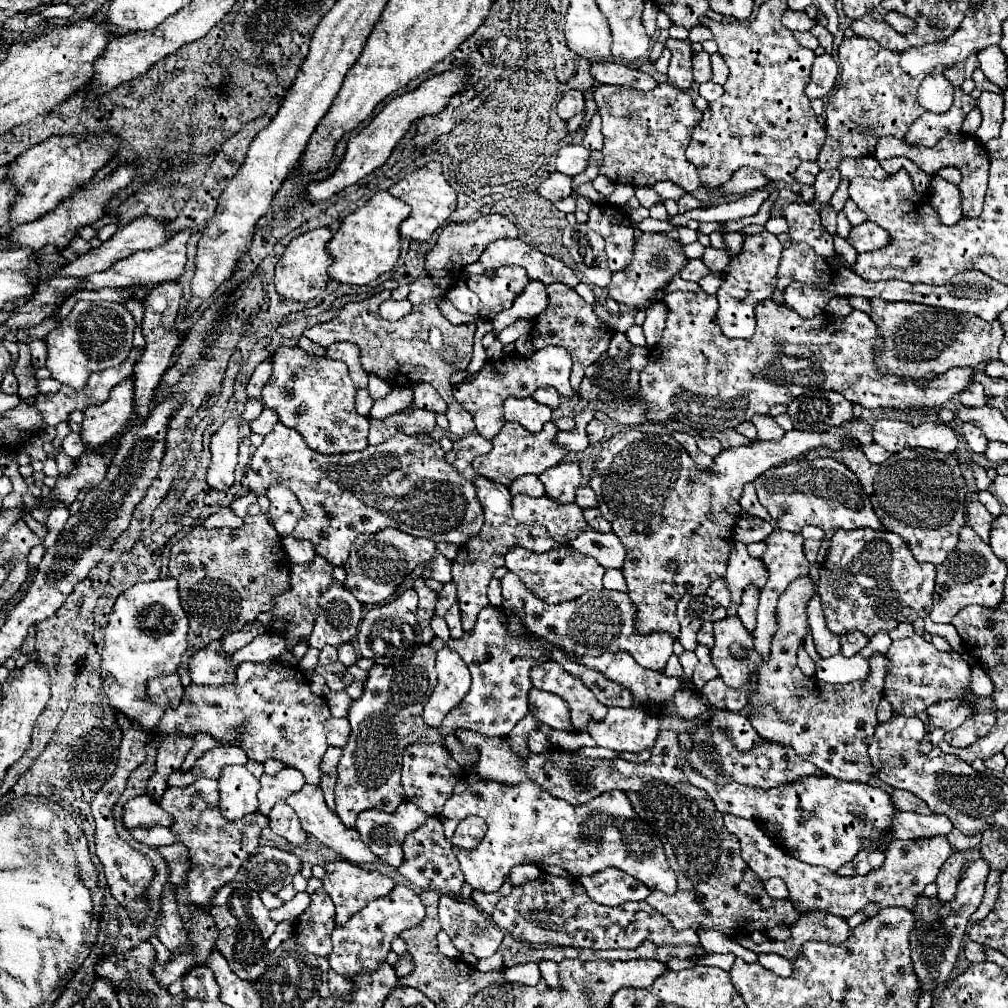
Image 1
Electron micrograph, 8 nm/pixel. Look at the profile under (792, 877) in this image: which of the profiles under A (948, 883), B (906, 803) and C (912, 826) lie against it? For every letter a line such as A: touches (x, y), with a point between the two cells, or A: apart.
A: touches (941, 866)
B: apart
C: touches (903, 839)

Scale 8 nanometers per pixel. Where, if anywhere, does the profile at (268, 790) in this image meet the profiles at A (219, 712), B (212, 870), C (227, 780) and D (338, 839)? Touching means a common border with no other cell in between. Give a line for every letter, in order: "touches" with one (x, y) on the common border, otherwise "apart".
A: touches (298, 770)
B: touches (262, 814)
C: touches (257, 794)
D: touches (295, 791)

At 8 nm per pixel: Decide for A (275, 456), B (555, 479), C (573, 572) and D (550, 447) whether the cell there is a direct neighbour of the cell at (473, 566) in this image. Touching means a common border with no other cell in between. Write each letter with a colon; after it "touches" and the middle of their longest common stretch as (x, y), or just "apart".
A: touches (482, 513)
B: apart
C: touches (527, 549)
D: touches (494, 481)

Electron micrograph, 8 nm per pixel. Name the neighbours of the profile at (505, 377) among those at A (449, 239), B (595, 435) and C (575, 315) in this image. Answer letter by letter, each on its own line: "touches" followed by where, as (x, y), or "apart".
A: touches (462, 406)
B: apart
C: touches (570, 359)

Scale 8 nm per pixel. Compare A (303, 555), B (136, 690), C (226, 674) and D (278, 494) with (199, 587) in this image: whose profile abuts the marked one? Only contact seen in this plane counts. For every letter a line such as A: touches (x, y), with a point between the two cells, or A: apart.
A: touches (285, 551)
B: touches (187, 618)
C: touches (195, 653)
D: touches (272, 525)

